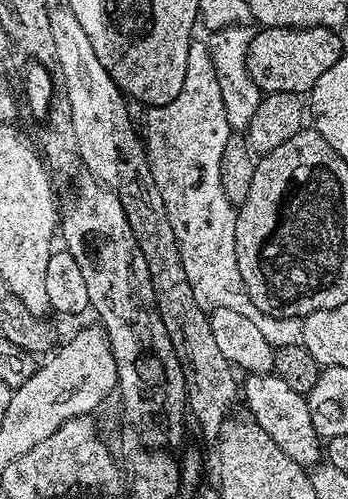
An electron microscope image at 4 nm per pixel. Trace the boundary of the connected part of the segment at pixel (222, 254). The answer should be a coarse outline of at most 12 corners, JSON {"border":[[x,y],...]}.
{"border":[[212,56],[144,121],[150,171],[190,287],[273,347],[303,324],[254,307],[222,191],[230,136]]}

